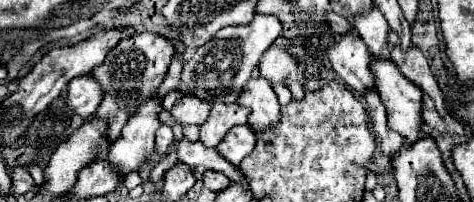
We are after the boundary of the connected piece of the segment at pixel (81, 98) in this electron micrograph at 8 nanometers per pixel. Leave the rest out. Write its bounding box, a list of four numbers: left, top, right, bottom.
[67,75,103,117]

